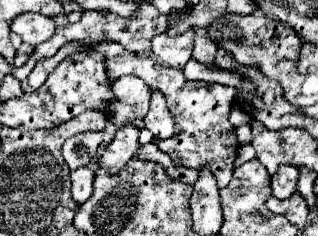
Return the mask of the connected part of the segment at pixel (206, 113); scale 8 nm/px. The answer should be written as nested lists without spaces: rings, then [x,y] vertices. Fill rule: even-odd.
[[[101,41],[99,45],[63,45],[63,49],[59,49],[59,53],[55,57],[43,59],[35,65],[33,73],[29,73],[29,77],[23,81],[23,91],[39,89],[43,85],[43,81],[47,79],[47,75],[53,71],[53,67],[59,65],[59,61],[63,61],[65,57],[79,53],[79,51],[103,53],[107,79],[111,83],[115,83],[121,75],[137,75],[149,87],[161,91],[165,95],[167,107],[175,119],[175,135],[165,141],[159,141],[159,149],[165,151],[167,155],[171,155],[171,159],[177,157],[181,161],[181,165],[185,165],[185,167],[199,169],[201,165],[209,165],[217,179],[217,187],[225,187],[231,181],[231,175],[235,169],[235,157],[237,157],[237,149],[239,149],[235,129],[229,121],[229,113],[233,107],[233,99],[235,99],[233,87],[219,85],[219,83],[187,81],[179,69],[159,65],[157,61],[153,61],[151,57],[145,57],[145,55],[127,53],[127,49],[123,49],[123,45],[119,45],[115,41]]]

